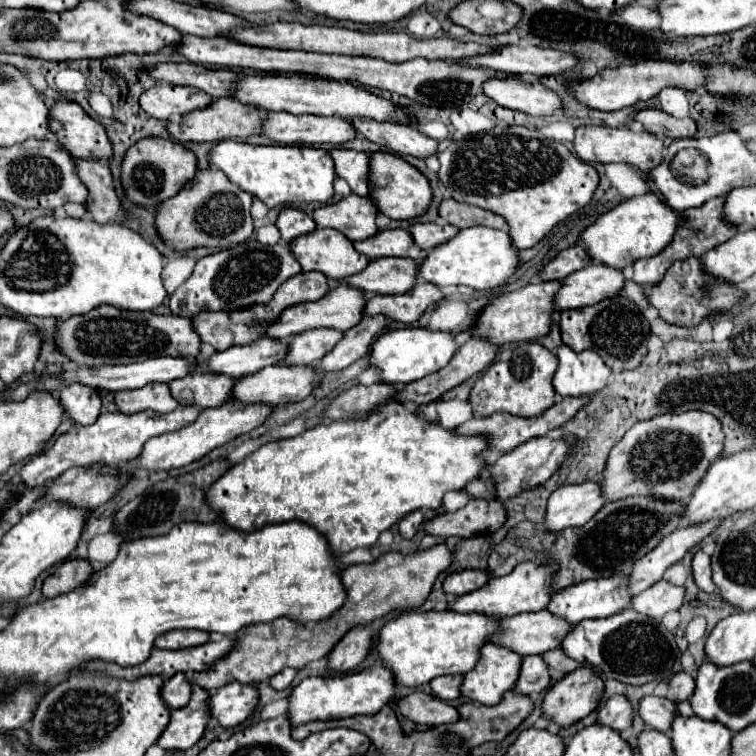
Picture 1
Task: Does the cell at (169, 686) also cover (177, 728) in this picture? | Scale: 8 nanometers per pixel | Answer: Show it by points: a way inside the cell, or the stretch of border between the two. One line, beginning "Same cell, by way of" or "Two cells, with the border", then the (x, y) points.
Two cells, with the border (171, 710), (182, 709), (183, 706), (188, 705), (188, 703), (190, 702), (191, 684), (187, 680), (188, 674)

